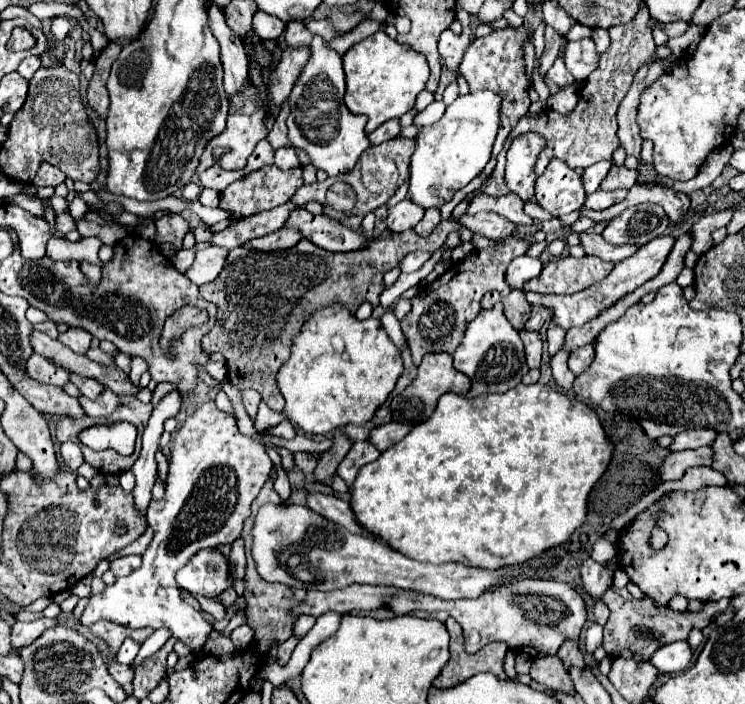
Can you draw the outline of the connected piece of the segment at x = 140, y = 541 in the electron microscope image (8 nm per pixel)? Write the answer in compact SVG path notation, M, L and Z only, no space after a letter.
M148 527L136 541L131 543L131 545L127 545L127 547L123 547L121 551L117 551L117 553L109 555L107 559L109 559L109 561L113 561L113 559L119 559L119 557L127 557L129 555L142 555L149 546L149 543L151 543L152 539L153 530L151 527Z

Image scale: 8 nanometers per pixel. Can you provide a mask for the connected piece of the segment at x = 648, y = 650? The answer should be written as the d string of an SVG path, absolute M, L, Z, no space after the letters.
M609 587L603 595L601 601L609 607L609 619L603 627L603 649L607 651L609 657L623 657L623 659L649 659L653 655L653 651L665 643L673 643L673 641L685 641L689 631L697 625L697 629L705 629L715 617L717 613L723 613L729 607L729 599L721 599L721 601L711 601L711 603L703 603L703 607L695 613L691 611L683 611L683 613L675 613L669 607L655 607L655 603L651 603L651 599L631 599L625 601L613 587Z

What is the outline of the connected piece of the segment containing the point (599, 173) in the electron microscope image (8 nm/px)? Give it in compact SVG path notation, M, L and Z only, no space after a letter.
M601 161L601 163L595 163L595 165L585 169L581 179L583 179L583 187L585 187L587 193L593 193L599 187L599 183L607 175L609 167L611 167L611 161Z

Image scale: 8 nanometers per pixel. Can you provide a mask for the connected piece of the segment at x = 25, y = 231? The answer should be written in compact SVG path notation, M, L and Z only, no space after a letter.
M11 205L11 211L7 211L7 225L19 231L21 254L24 258L35 261L45 255L45 245L51 239L45 219L37 219L27 211Z

